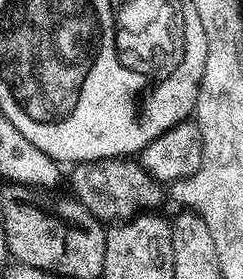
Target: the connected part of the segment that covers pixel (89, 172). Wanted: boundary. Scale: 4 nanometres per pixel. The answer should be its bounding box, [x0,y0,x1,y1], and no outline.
[72,157,166,223]

